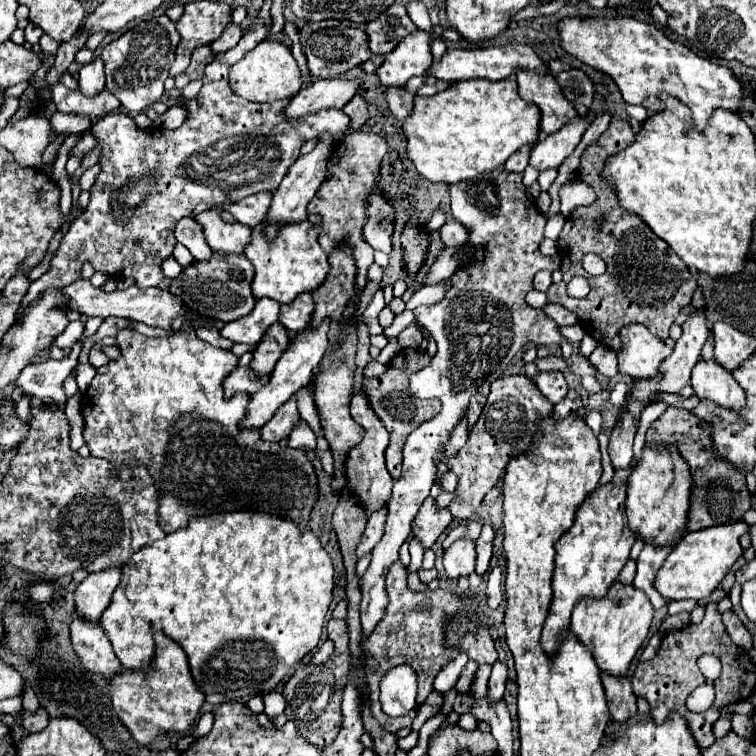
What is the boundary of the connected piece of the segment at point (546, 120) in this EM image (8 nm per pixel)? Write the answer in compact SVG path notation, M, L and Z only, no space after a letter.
M516 69L514 77L518 83L518 93L538 105L542 113L540 129L546 135L556 133L566 121L576 117L574 103L564 99L554 75L540 75L532 69Z

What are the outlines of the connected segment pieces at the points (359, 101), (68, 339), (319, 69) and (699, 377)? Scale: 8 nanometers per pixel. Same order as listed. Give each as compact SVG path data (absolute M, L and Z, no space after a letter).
M360 95L352 97L350 103L346 103L346 105L342 107L342 111L350 117L350 125L348 125L348 131L346 131L346 133L360 131L362 125L368 121L368 105L366 105L366 101L364 101Z
M80 320L70 322L66 329L55 338L53 345L61 349L71 348L80 338L84 328L85 324Z
M332 27L332 29L318 29L314 31L308 41L306 41L306 59L308 59L308 69L312 75L316 77L338 77L342 73L346 73L348 69L360 67L364 61L368 61L368 57L372 55L370 47L368 47L368 35L362 29L354 29L354 27Z
M700 359L690 377L690 385L700 399L718 401L718 405L726 405L728 409L742 409L746 401L744 389L736 383L730 371L726 371L714 359L704 361Z

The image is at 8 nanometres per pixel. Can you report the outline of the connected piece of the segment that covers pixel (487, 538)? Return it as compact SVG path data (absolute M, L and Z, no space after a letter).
M490 525L482 527L480 537L476 539L476 573L482 577L490 565L490 557L492 557L492 539L494 539L494 529Z

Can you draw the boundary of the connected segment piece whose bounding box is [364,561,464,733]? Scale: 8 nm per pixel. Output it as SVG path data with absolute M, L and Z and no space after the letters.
M396 561L390 565L390 573L386 575L386 593L388 593L388 607L386 607L386 617L378 623L378 627L372 631L370 637L364 641L364 655L366 655L366 667L370 671L368 675L368 687L370 687L370 703L372 703L372 713L380 721L382 727L390 733L398 733L404 727L412 725L412 713L404 717L388 717L382 707L378 705L378 683L382 675L396 667L396 665L410 665L416 675L418 675L418 695L416 703L422 705L424 699L432 693L434 677L436 673L450 661L456 659L458 653L450 653L444 647L444 635L446 635L446 625L450 617L460 617L464 611L464 605L460 597L452 589L436 589L436 591L412 591L406 583L406 567Z

